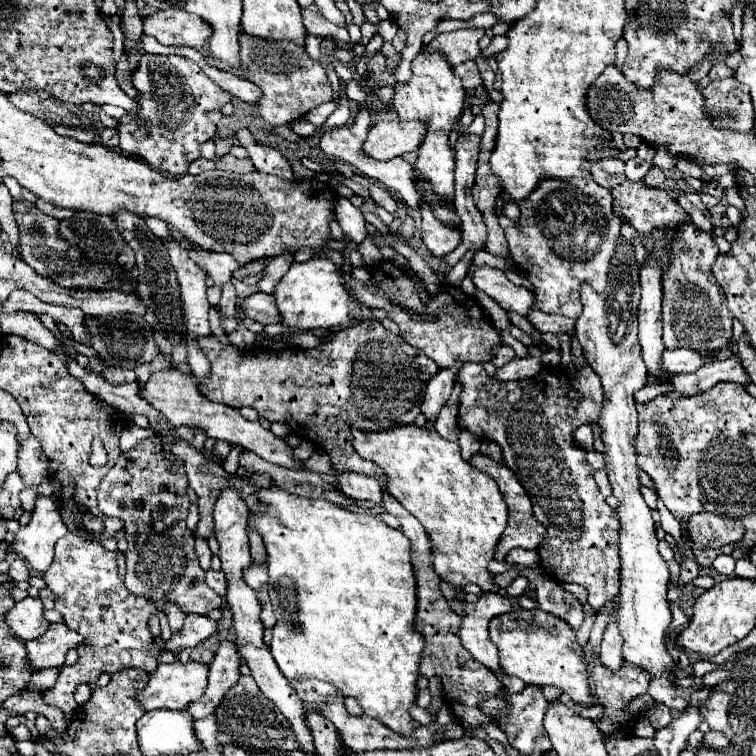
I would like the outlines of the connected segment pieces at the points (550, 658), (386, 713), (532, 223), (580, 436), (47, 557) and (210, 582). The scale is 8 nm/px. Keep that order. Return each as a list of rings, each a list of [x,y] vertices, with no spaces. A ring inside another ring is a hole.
[[[513,610],[499,614],[489,622],[491,642],[499,650],[499,666],[505,674],[521,678],[525,684],[557,686],[567,692],[575,704],[589,706],[593,696],[587,684],[587,664],[583,650],[577,648],[575,632],[557,616],[543,610]]]
[[[261,488],[253,494],[261,504],[265,504],[265,512],[261,516],[251,516],[249,528],[257,532],[263,538],[265,550],[267,550],[267,572],[269,572],[269,596],[271,604],[277,616],[277,624],[273,628],[273,638],[269,644],[269,650],[283,672],[287,680],[301,680],[301,678],[319,678],[343,692],[343,696],[353,696],[361,706],[363,712],[379,722],[383,722],[387,728],[399,732],[399,734],[409,734],[415,728],[415,720],[409,716],[409,706],[415,704],[417,696],[417,680],[419,680],[419,658],[423,652],[423,638],[419,632],[413,630],[413,620],[415,620],[415,606],[417,606],[417,588],[415,588],[415,574],[411,566],[411,546],[409,540],[401,530],[389,528],[379,516],[365,514],[365,512],[351,512],[343,506],[337,506],[327,500],[311,500],[303,496],[289,494],[281,488]]]
[[[591,176],[587,178],[545,178],[539,188],[533,190],[523,202],[519,202],[521,218],[519,226],[515,222],[509,222],[509,218],[503,218],[499,214],[499,202],[503,198],[497,196],[495,200],[495,214],[499,216],[499,224],[505,230],[509,254],[513,262],[517,264],[517,270],[531,280],[535,286],[535,306],[545,314],[559,314],[577,320],[581,314],[581,300],[579,300],[579,286],[581,282],[591,282],[591,286],[599,292],[607,288],[607,274],[611,266],[611,258],[615,254],[615,248],[619,246],[619,234],[621,234],[621,220],[613,212],[613,198],[611,192],[603,186],[599,186]]]
[[[579,426],[575,432],[575,440],[583,446],[583,450],[593,450],[593,428],[591,426]]]
[[[37,496],[31,520],[15,532],[11,550],[21,554],[33,570],[45,572],[53,562],[55,542],[67,532],[59,514],[59,500],[55,496]]]
[[[209,568],[209,570],[205,572],[205,576],[207,576],[207,586],[213,588],[217,594],[225,596],[225,592],[227,592],[227,582],[225,582],[223,572],[219,572],[219,570],[211,570],[211,568]]]

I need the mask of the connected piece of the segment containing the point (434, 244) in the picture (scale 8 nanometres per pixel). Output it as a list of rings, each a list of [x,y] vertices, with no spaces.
[[[423,206],[421,210],[421,240],[431,250],[433,256],[443,258],[451,250],[457,248],[461,242],[461,230],[455,226],[443,226],[431,212],[429,206]]]

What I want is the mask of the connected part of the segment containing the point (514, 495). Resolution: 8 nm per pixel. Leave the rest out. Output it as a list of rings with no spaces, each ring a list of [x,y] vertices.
[[[475,454],[469,462],[471,462],[473,468],[483,470],[485,474],[489,474],[489,476],[497,482],[497,486],[499,486],[499,490],[501,490],[501,494],[503,494],[503,498],[505,498],[505,502],[507,502],[507,506],[509,506],[509,526],[505,528],[505,532],[503,532],[503,536],[501,536],[501,540],[499,540],[499,544],[497,544],[497,548],[495,548],[495,560],[503,562],[505,556],[507,556],[507,552],[509,552],[511,548],[515,548],[515,546],[521,546],[521,548],[525,548],[525,550],[535,550],[535,548],[539,546],[539,542],[543,540],[543,536],[545,536],[545,534],[543,534],[543,526],[541,526],[539,520],[533,516],[531,500],[527,498],[527,492],[523,490],[523,486],[521,486],[519,480],[515,478],[515,474],[511,474],[511,470],[507,470],[505,464],[495,462],[493,458],[483,456],[483,454]]]

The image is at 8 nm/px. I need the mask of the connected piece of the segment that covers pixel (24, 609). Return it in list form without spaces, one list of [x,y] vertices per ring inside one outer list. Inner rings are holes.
[[[25,598],[15,604],[13,610],[7,612],[7,624],[9,628],[21,638],[21,640],[35,640],[45,634],[49,628],[49,622],[45,620],[45,606],[39,598]]]

